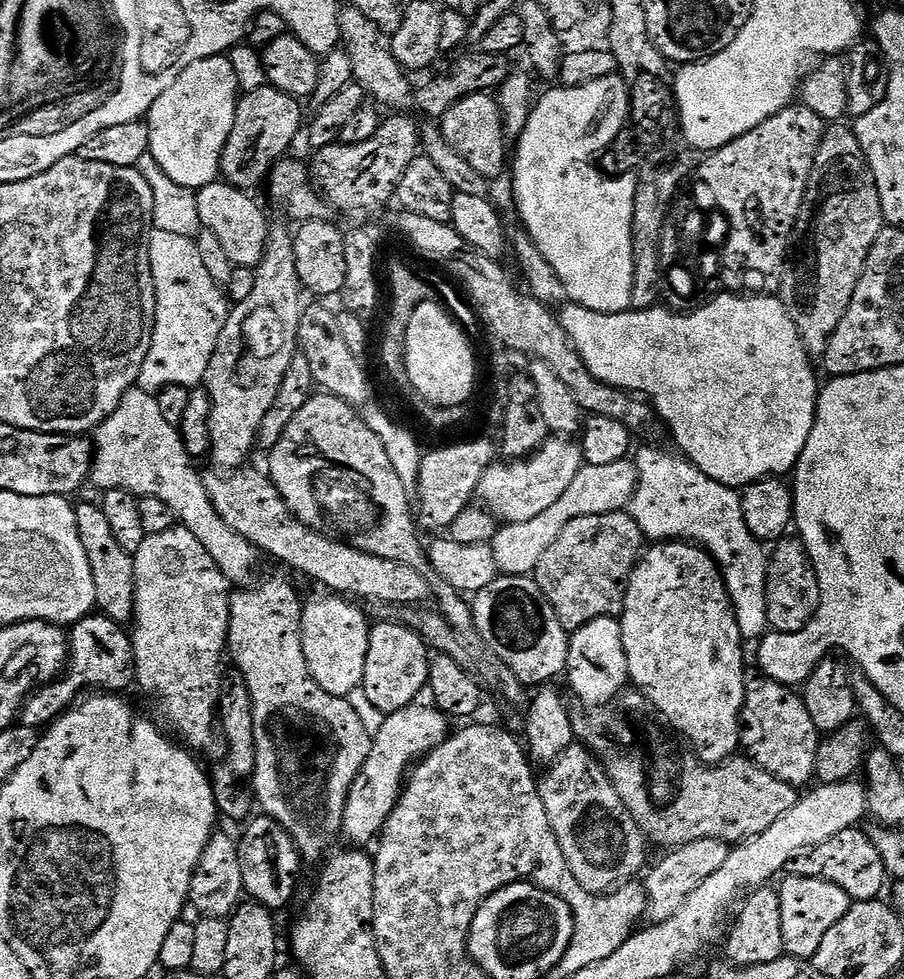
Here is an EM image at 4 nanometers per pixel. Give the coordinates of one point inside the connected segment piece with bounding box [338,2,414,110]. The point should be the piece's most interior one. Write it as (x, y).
(374, 68)

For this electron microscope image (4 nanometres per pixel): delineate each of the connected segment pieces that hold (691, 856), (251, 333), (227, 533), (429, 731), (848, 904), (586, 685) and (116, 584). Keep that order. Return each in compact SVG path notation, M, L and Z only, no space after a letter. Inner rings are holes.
M699 839L698 842L688 843L684 847L669 851L652 870L647 873L644 880L649 900L647 919L651 923L668 921L685 904L690 896L712 874L722 868L731 849L724 841L718 839Z
M273 227L268 234L268 245L264 247L264 256L256 265L254 271L254 291L248 295L246 302L235 305L229 311L226 318L226 326L222 326L222 334L218 334L218 346L214 346L214 354L210 358L210 366L204 375L203 387L208 390L208 397L212 403L210 410L210 438L212 446L210 449L210 460L213 460L215 467L220 470L231 470L239 468L245 463L244 460L252 452L252 447L257 447L258 437L260 435L260 427L262 426L262 418L266 418L266 414L270 414L270 406L274 406L274 402L278 398L278 390L282 386L282 378L286 378L286 370L290 366L290 362L298 354L298 345L296 335L298 334L298 322L300 321L300 313L302 311L302 303L300 304L300 296L302 297L302 289L300 287L300 279L298 278L298 270L294 266L294 242L292 241L293 233L287 232L284 228Z
M131 388L118 402L118 410L94 429L90 484L100 488L101 493L121 488L138 498L145 496L166 502L174 510L177 525L190 530L202 542L206 554L214 558L229 585L247 585L262 553L222 522L218 510L214 510L214 502L210 502L210 494L206 494L201 469L192 464L194 457L186 450L179 427L162 418L155 395L145 388Z
M417 702L409 708L387 713L381 728L373 735L370 758L366 758L362 770L358 770L358 778L354 778L354 786L350 786L350 794L344 803L342 836L353 840L356 843L353 845L368 846L364 844L371 845L379 837L389 814L400 801L400 794L410 769L434 751L443 740L448 739L449 717L439 708L425 704Z
M791 874L785 875L780 882L778 891L782 906L784 951L799 960L811 961L812 956L818 954L818 946L822 946L822 938L826 938L830 926L834 926L834 922L842 922L842 918L850 911L854 902L848 897L846 890L842 890L842 886L834 886L834 882Z
M607 616L596 618L582 626L571 635L568 645L568 658L566 681L574 695L584 704L589 704L589 709L599 710L612 703L621 692L629 685L629 662L626 659L625 647L622 644L621 626L619 619Z
M96 504L75 505L78 522L78 538L82 538L82 550L86 550L86 558L90 562L90 570L94 574L96 587L96 608L103 615L119 624L127 625L134 616L134 562L132 556L118 546L114 533L110 530L110 521L106 518L103 507Z

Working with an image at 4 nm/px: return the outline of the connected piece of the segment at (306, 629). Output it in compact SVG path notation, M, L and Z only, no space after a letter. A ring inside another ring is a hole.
M324 594L321 600L304 604L300 623L302 650L314 682L318 682L326 694L347 698L352 690L364 683L370 620L366 612L364 617L363 610L355 606L360 607L339 594Z

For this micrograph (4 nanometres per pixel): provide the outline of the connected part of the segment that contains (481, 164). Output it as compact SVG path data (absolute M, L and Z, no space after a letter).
M475 92L462 98L454 106L448 108L446 115L439 121L438 127L444 131L446 142L458 150L478 174L482 174L490 182L495 182L505 175L506 165L510 160L510 148L504 145L504 113L500 111L500 101L495 95L486 92Z

